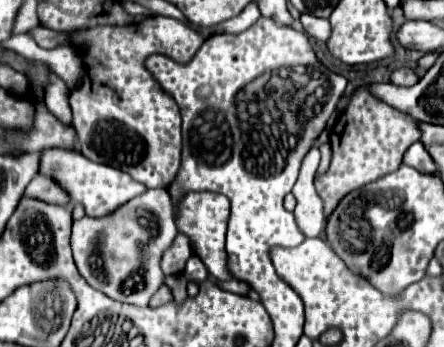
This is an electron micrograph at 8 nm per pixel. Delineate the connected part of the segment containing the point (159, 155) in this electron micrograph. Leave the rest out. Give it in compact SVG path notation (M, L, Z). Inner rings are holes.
M150 16L128 26L98 26L78 32L74 36L74 48L82 58L84 74L82 82L70 90L68 102L72 108L72 126L78 136L80 154L84 154L88 160L108 164L130 174L146 188L170 188L180 168L180 110L174 98L164 92L156 78L144 68L144 62L152 54L168 56L180 64L188 62L202 46L202 42L204 38L198 32L168 16Z

